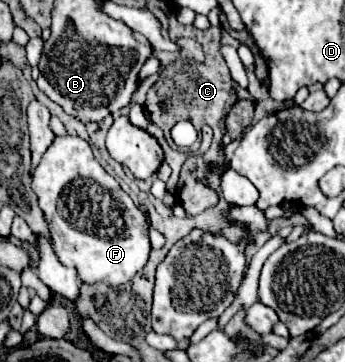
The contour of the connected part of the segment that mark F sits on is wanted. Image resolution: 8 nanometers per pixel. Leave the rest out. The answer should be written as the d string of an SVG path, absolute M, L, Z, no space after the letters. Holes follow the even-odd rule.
M55 138L33 172L33 192L47 216L59 262L77 268L81 282L121 286L145 266L151 244L143 212L95 160L85 140ZM113 216L117 216L117 226Z

